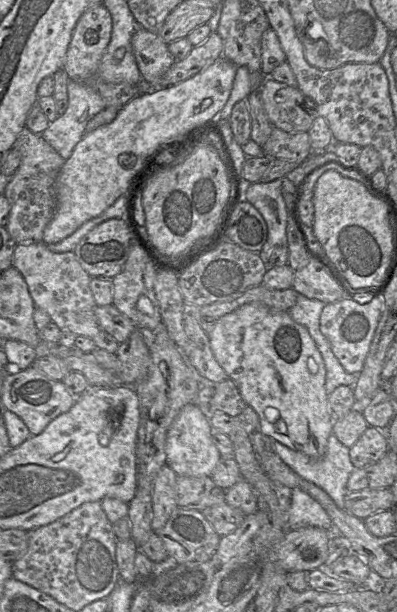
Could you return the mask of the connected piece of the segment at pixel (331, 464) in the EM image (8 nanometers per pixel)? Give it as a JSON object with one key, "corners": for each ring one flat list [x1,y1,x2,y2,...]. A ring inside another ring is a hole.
{"corners":[[333,433,328,438,326,453,319,459,310,458,275,441,273,451,293,471,325,490,339,507,344,508,347,482,354,466,349,448]]}

